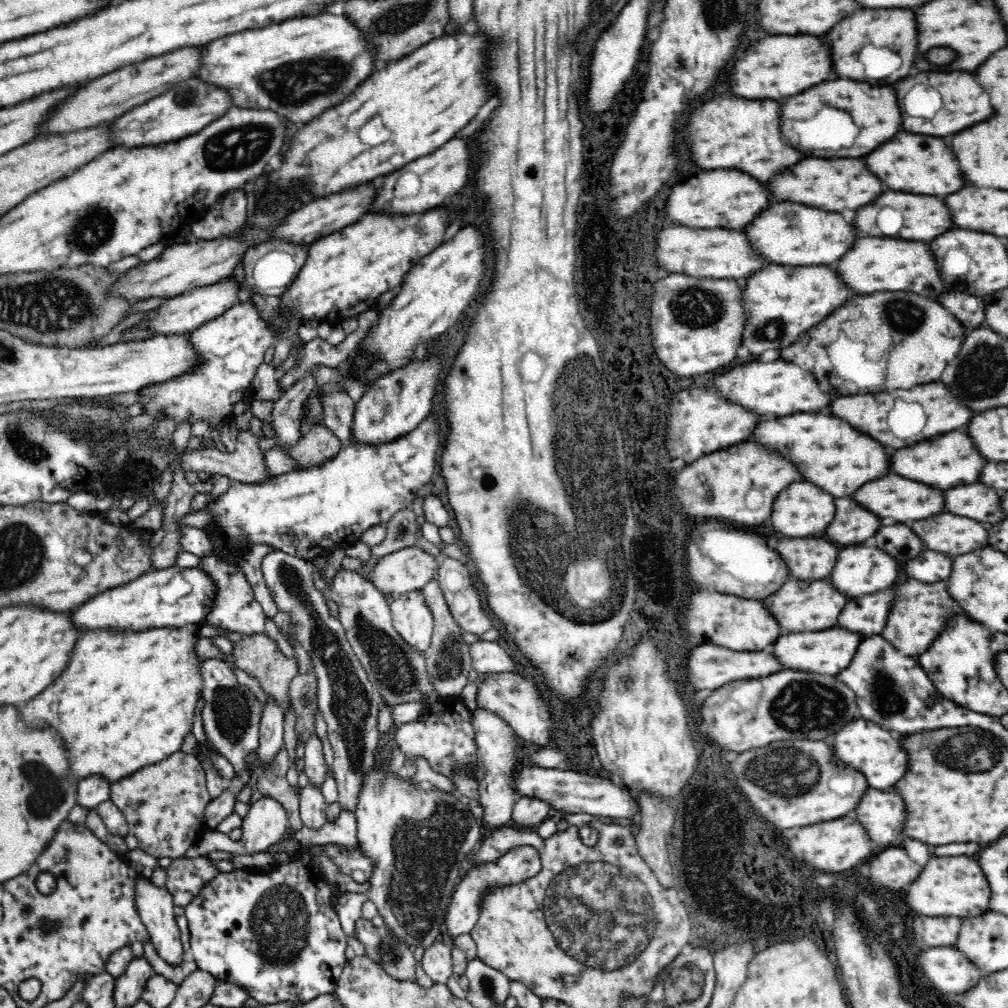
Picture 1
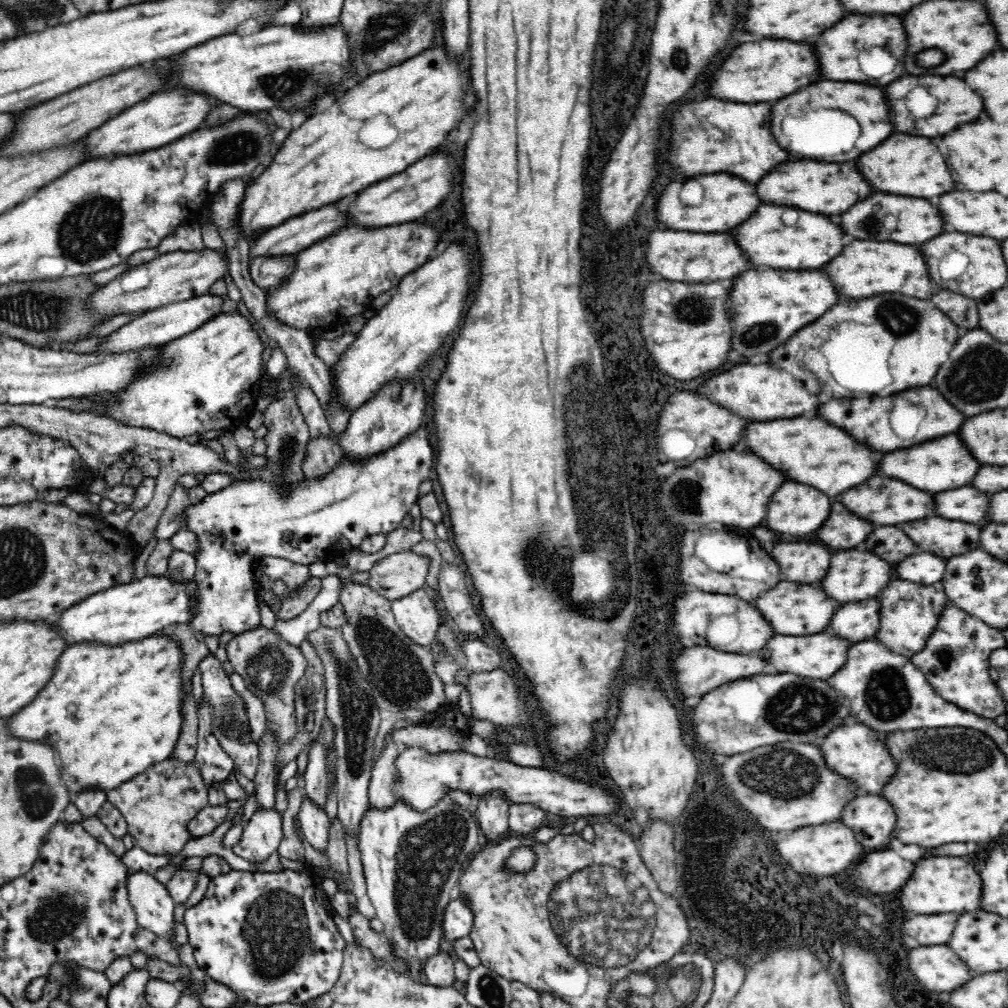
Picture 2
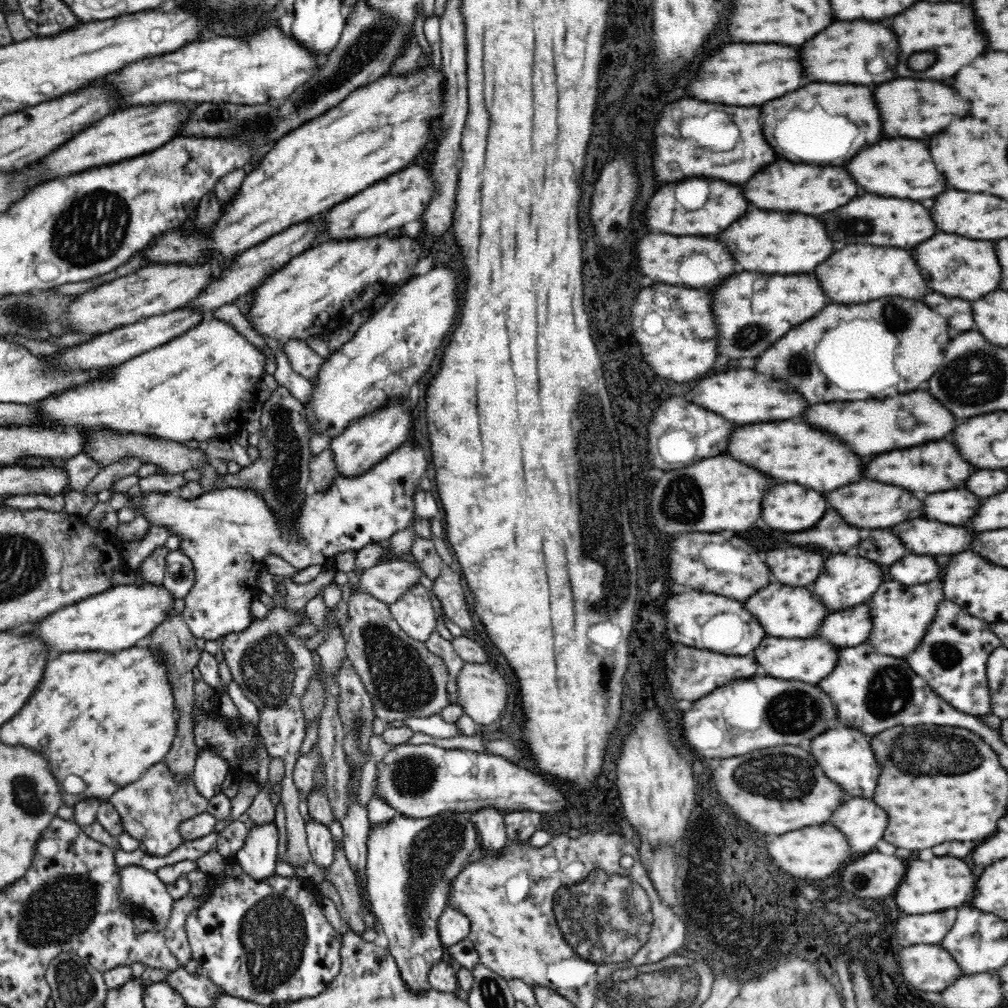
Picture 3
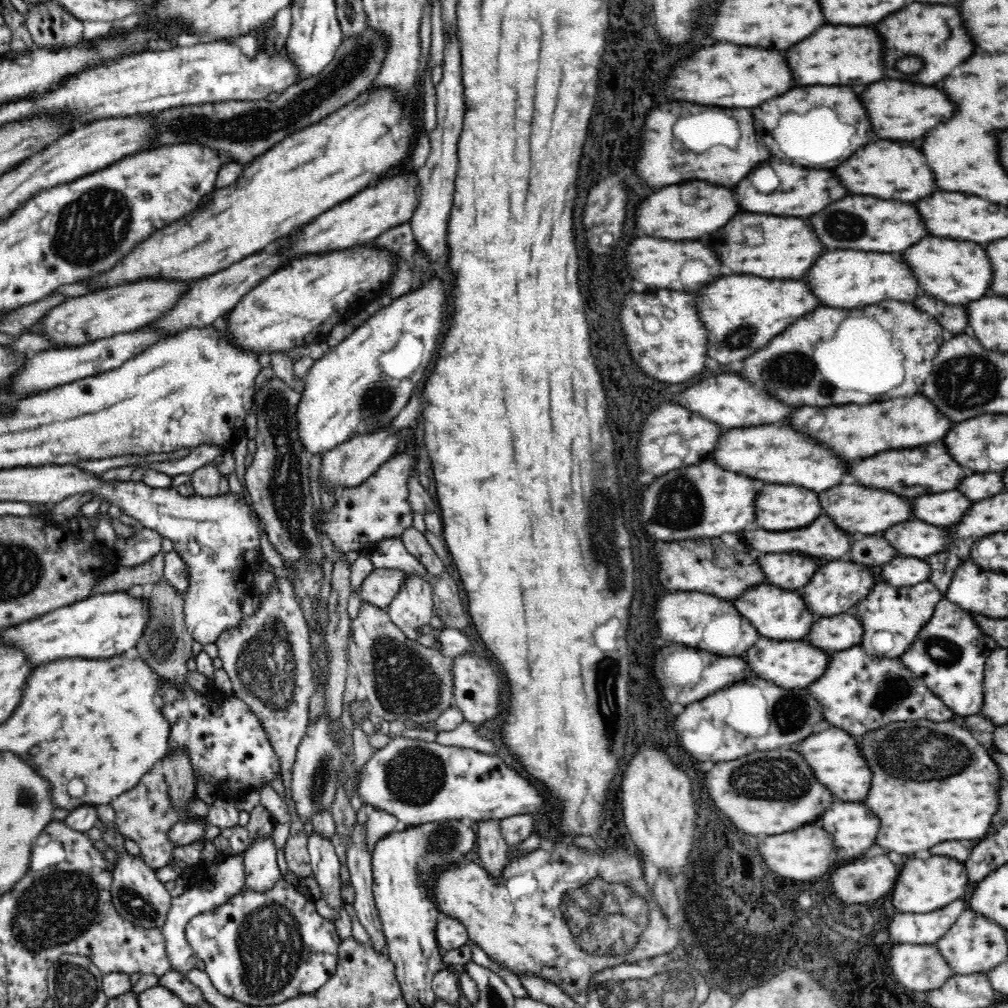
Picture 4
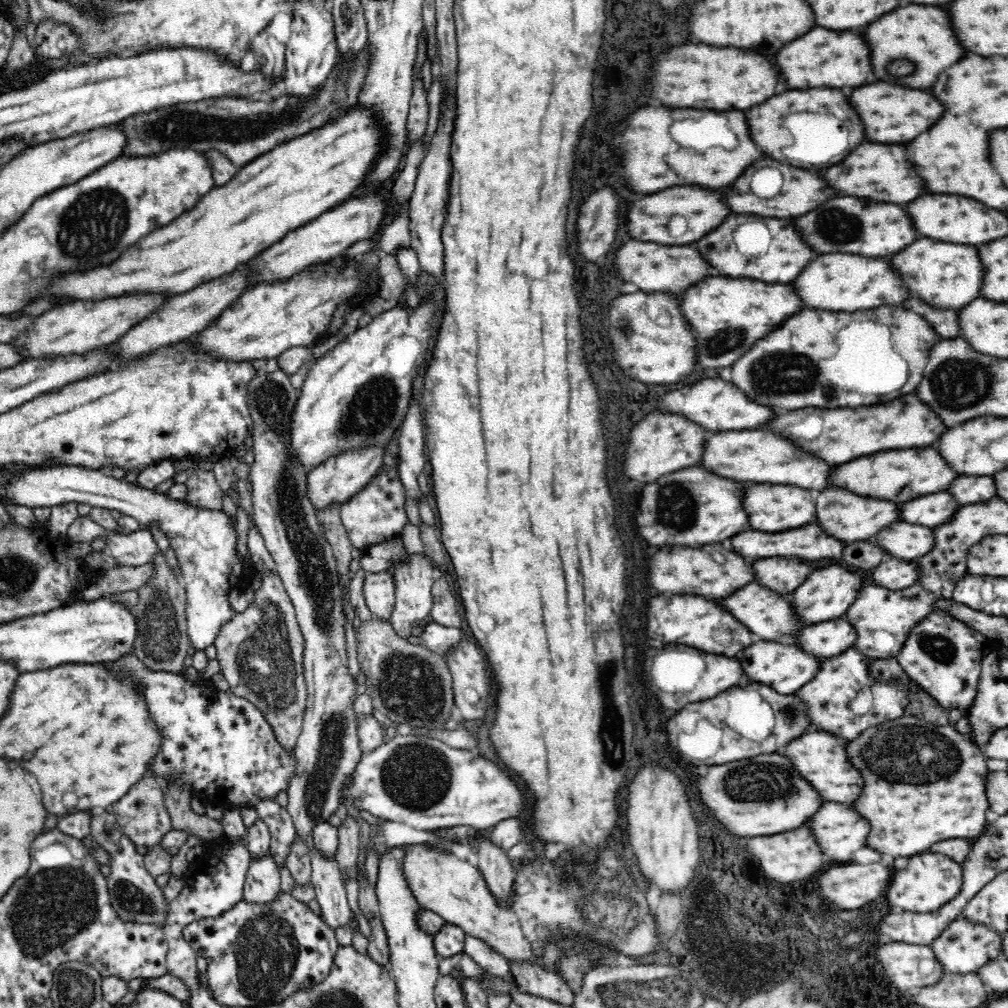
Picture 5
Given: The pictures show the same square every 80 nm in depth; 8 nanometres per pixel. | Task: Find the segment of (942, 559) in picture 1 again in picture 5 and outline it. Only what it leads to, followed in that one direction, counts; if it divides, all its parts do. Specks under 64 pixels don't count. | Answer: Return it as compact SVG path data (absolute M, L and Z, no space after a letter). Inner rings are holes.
M887 558L879 566L870 570L872 584L882 586L888 590L904 590L916 584L916 564L912 561Z

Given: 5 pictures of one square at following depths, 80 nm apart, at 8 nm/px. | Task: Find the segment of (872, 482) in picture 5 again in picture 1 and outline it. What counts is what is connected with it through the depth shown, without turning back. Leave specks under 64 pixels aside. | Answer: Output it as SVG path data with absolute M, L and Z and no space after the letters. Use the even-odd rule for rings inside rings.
M954 430L954 432L942 434L938 438L932 438L928 442L920 442L920 444L896 450L892 454L890 468L892 468L892 472L896 472L904 478L922 482L922 484L932 486L932 488L948 490L954 486L978 482L978 476L982 472L982 464L984 464L984 458L976 452L968 432L966 430Z

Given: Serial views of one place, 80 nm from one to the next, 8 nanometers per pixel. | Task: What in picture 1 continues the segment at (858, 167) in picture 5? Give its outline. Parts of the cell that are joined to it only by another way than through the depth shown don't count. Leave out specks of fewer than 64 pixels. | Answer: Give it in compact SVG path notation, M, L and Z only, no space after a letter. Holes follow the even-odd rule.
M900 132L892 140L884 142L878 150L870 152L866 156L866 166L892 190L906 188L906 190L914 190L916 194L944 196L946 192L950 194L964 186L964 178L958 168L958 162L950 156L950 150L946 148L942 138Z

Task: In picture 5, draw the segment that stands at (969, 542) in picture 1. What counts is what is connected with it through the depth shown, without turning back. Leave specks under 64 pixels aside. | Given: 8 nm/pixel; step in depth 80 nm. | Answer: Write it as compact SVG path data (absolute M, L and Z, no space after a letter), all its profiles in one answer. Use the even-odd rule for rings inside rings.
M896 522L888 528L878 532L878 538L870 538L870 542L878 542L884 549L888 558L912 561L920 556L925 556L932 550L932 530L924 526L914 526L908 522Z

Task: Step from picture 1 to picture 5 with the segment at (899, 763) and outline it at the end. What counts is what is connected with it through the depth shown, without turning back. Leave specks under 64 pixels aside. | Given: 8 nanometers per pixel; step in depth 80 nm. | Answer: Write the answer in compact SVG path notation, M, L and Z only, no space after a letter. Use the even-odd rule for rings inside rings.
M814 731L791 740L780 752L792 761L792 766L798 768L798 772L802 774L800 777L810 782L820 799L824 802L846 803L854 802L860 796L860 788L864 782L860 772L854 770L854 765L846 757L846 744L847 741L828 732Z

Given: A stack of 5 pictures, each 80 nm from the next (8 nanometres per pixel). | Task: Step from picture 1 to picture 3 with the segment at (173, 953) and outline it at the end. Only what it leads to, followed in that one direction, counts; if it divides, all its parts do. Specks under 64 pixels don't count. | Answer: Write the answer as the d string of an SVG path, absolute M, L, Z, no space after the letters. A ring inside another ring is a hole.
M128 864L119 868L119 904L123 914L130 918L140 931L161 934L168 926L174 901L164 883L156 873L138 864Z

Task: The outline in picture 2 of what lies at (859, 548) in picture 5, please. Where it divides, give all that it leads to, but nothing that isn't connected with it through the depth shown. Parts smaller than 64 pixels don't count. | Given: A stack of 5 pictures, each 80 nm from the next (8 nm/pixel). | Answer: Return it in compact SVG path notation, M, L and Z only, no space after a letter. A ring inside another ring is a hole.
M896 526L874 528L866 536L861 549L890 564L898 564L908 556L916 553L912 540Z

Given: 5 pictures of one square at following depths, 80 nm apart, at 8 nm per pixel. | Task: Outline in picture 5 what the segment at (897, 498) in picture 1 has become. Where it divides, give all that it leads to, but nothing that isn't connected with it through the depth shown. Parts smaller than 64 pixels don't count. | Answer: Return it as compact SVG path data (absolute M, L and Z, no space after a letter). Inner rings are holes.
M826 488L818 498L816 498L816 522L820 528L836 538L846 542L858 542L858 540L869 540L876 532L886 528L892 522L898 522L898 506L892 502L882 502L882 500L872 500L872 498L860 498L854 496L848 490L838 490L838 488Z

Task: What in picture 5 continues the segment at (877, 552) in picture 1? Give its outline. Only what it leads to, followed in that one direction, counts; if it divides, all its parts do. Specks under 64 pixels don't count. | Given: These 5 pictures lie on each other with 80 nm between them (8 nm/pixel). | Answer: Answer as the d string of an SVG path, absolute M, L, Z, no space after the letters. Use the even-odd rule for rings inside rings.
M830 566L817 569L810 573L804 584L795 588L793 600L790 604L792 611L796 613L796 619L800 626L808 626L839 619L854 602L860 588L862 588L862 576L860 572L850 570L842 566Z

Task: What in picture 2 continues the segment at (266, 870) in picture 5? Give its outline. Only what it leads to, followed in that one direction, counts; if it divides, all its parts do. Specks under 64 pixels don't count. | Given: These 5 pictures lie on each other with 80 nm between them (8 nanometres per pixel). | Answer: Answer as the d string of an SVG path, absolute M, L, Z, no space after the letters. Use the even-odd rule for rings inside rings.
M272 807L271 809L262 809L254 813L248 822L248 826L243 828L241 839L232 849L237 856L259 867L269 859L271 854L278 852L280 840L282 840L282 817L280 817L280 814Z

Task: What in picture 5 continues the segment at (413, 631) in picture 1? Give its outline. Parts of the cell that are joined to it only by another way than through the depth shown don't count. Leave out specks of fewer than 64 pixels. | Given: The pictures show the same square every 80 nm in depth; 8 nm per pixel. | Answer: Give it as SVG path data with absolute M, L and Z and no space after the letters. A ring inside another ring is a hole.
M403 544L405 552L401 557L401 564L398 561L388 568L388 573L394 579L395 588L395 607L391 614L391 625L394 627L398 636L405 639L410 636L412 632L412 624L416 620L424 620L432 610L432 585L435 581L432 578L432 573L435 570L434 562L427 556L420 553L410 553L410 549Z

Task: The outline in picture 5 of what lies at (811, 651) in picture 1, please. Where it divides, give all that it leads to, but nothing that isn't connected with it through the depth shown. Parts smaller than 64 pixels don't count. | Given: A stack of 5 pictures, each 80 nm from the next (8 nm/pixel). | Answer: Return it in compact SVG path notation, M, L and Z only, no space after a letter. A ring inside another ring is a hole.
M754 642L748 645L748 648L742 650L736 657L740 663L740 669L744 673L743 684L750 684L753 682L762 683L782 695L789 695L798 688L802 688L804 684L810 682L814 678L820 662L812 655L804 651L800 651L800 647L796 644L784 646L776 642Z

